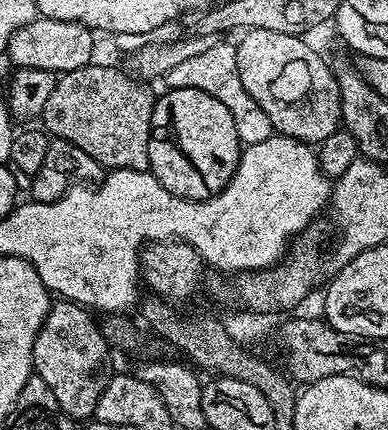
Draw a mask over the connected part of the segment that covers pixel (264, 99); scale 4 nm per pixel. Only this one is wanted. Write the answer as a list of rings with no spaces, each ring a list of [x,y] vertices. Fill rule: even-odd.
[[[255,28],[246,30],[236,40],[237,64],[239,65],[239,77],[243,80],[243,89],[255,97],[259,109],[271,117],[271,128],[276,134],[286,135],[292,139],[298,139],[300,143],[319,145],[331,133],[335,133],[342,126],[341,122],[341,98],[339,97],[339,85],[334,68],[325,64],[325,59],[300,35],[291,33],[277,33],[270,29]]]

